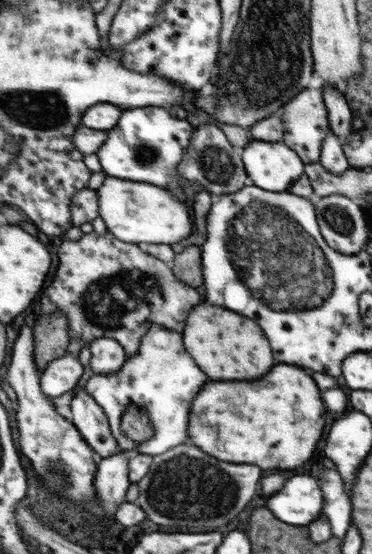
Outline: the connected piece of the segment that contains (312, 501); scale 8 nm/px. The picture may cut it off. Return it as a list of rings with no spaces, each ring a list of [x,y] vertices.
[[[309,475],[291,477],[283,489],[265,501],[264,507],[278,520],[294,526],[310,525],[324,513],[321,485]]]

